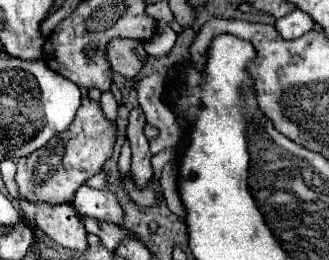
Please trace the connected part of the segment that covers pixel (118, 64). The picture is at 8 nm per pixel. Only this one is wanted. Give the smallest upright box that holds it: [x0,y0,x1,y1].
[106,38,146,78]

